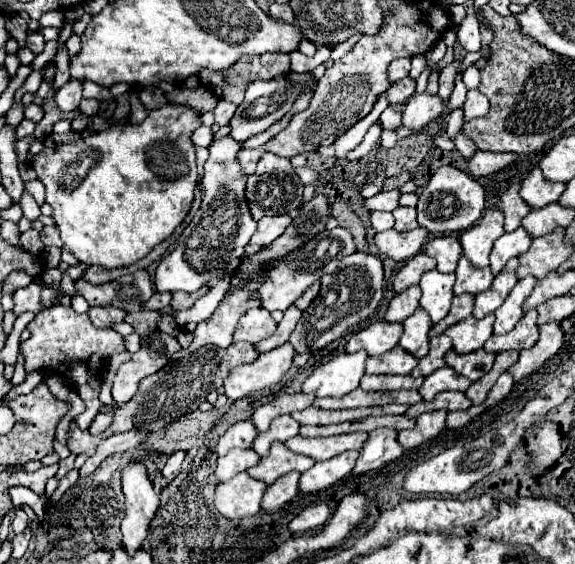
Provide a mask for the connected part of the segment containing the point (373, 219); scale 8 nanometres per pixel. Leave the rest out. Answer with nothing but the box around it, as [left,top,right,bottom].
[370,211,394,231]

